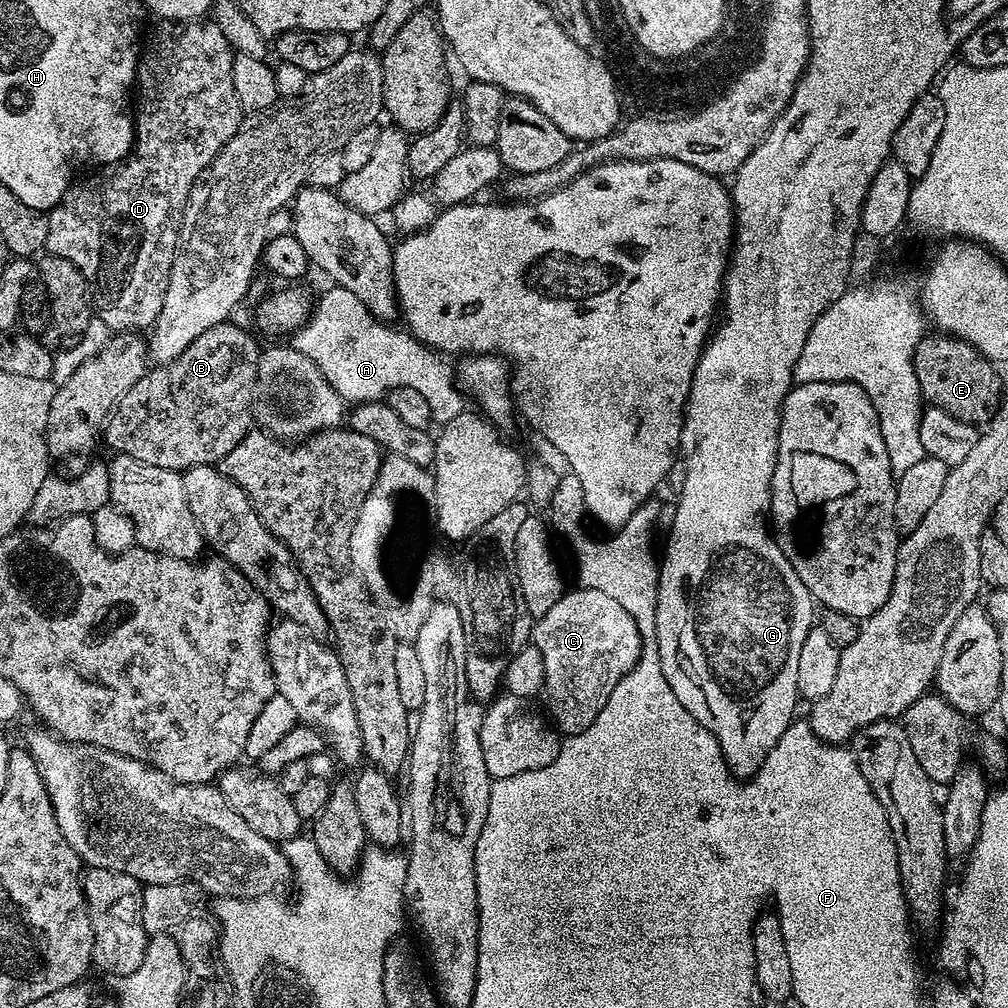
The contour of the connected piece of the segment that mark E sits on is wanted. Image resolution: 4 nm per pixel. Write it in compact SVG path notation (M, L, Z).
M926 334L916 343L914 368L918 374L918 384L923 399L933 408L940 408L946 414L975 426L987 426L999 410L1001 399L1005 395L1004 384L996 373L997 365L985 358L973 344L947 334Z

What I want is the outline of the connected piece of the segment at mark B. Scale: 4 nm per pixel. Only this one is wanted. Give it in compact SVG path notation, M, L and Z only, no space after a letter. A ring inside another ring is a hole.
M232 323L210 327L178 358L155 365L140 377L116 406L110 428L103 431L103 441L106 440L111 451L136 458L148 466L183 472L198 465L217 465L245 439L254 424L257 364L262 350L244 329Z

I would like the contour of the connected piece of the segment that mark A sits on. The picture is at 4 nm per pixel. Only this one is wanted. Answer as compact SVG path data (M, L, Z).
M333 287L331 291L318 300L308 323L291 333L290 346L294 350L306 354L306 358L310 358L310 362L314 362L320 367L326 382L330 382L330 386L334 386L334 390L344 401L383 401L388 393L393 392L395 388L413 388L418 390L418 394L422 394L422 398L426 398L426 402L430 402L432 419L437 425L443 426L446 422L458 418L458 414L465 412L465 393L462 391L457 377L456 380L452 377L452 372L448 369L447 362L444 361L447 359L441 358L427 344L422 344L414 339L411 332L407 330L399 332L398 329L392 328L396 326L389 326L387 323L377 320L375 316L371 316L366 310L366 306L362 306L362 302L358 302L358 298L354 298L354 294L350 294L350 290Z

